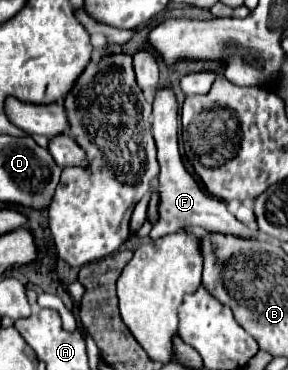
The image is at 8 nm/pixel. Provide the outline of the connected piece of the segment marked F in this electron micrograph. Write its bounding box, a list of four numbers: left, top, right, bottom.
[150,88,258,238]

